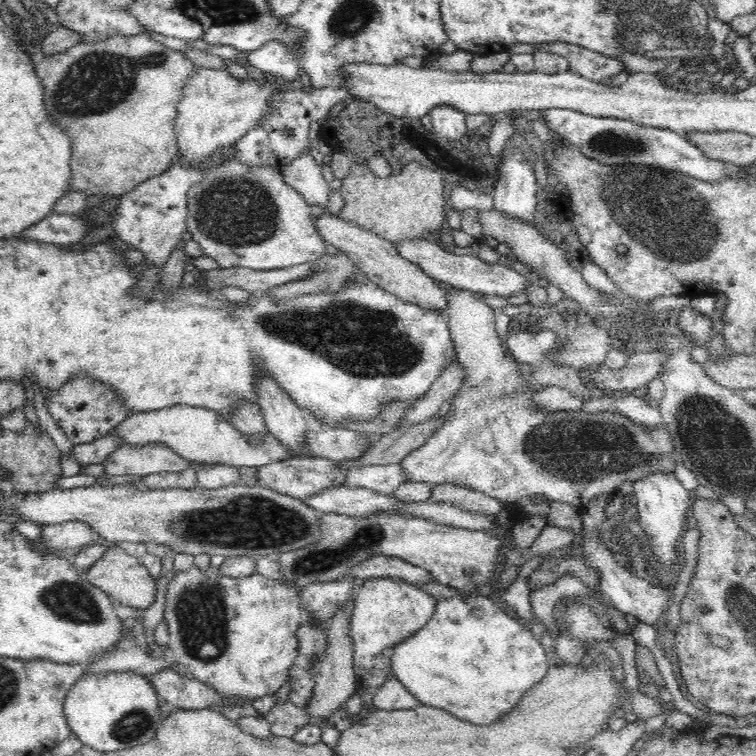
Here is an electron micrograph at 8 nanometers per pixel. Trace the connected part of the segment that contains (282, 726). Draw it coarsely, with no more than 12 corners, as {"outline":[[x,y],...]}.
{"outline":[[289,698],[264,717],[272,734],[293,737],[310,718]]}

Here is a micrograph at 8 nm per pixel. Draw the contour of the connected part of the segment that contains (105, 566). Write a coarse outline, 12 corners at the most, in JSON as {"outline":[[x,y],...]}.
{"outline":[[130,547],[79,572],[113,602],[145,610],[156,581]]}

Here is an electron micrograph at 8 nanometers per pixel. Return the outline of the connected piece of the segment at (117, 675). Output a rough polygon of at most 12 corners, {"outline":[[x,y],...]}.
{"outline":[[148,675],[82,676],[63,709],[82,744],[145,747],[163,721]]}

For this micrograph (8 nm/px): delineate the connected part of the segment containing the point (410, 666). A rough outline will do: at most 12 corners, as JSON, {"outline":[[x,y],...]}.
{"outline":[[483,595],[437,600],[393,647],[422,705],[480,726],[548,670]]}

